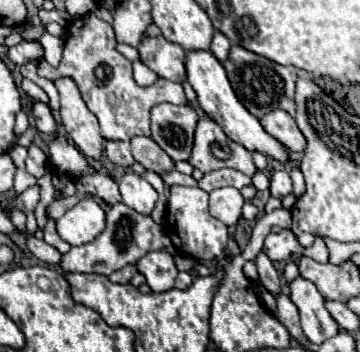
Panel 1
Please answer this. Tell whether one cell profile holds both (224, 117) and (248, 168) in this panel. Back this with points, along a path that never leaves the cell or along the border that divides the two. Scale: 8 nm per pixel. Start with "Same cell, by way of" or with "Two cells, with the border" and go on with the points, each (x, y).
Two cells, with the border (203, 114), (211, 117), (223, 129), (227, 137), (230, 137), (235, 143), (243, 145), (245, 149), (252, 152)

